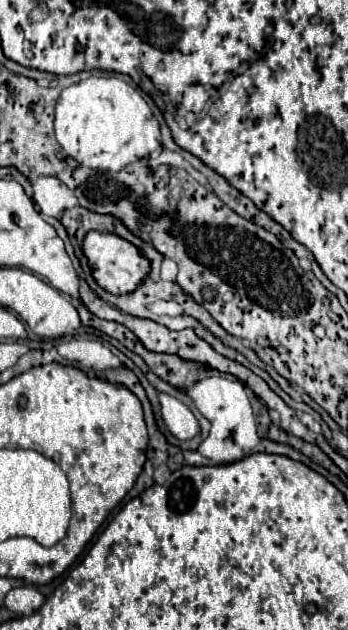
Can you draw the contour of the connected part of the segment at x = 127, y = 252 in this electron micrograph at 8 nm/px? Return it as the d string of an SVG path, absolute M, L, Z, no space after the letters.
M98 230L88 232L86 240L82 244L82 250L88 258L88 264L94 272L96 282L112 294L134 292L150 272L150 260L134 244L130 244L128 240L124 240L112 232L98 232Z

